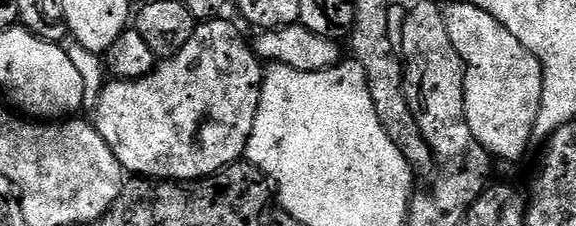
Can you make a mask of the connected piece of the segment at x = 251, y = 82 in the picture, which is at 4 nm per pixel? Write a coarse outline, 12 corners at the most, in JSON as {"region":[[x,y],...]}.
{"region":[[226,17],[92,122],[123,172],[215,175],[255,134],[264,63]]}

